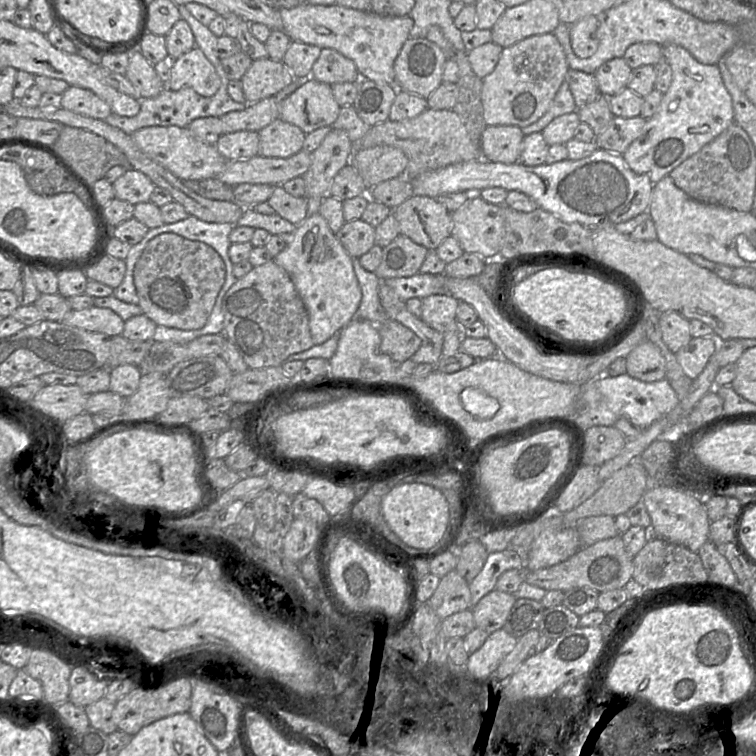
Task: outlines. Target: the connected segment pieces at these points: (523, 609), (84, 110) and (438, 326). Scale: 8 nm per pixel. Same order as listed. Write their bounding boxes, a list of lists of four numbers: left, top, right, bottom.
[[502,599,544,639],[61,86,112,120],[421,293,459,333]]

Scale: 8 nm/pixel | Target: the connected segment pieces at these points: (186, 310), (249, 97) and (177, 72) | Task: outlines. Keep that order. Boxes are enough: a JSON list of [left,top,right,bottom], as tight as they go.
[[133,233,225,330],[240,57,293,104],[166,46,220,97]]

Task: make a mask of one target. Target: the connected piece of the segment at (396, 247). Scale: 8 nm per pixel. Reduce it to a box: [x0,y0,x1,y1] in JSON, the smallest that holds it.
[374,234,428,281]

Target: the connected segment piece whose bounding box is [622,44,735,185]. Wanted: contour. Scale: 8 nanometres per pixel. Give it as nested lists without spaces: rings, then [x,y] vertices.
[[[661,46],[663,60],[672,70],[670,87],[657,112],[646,120],[641,135],[622,154],[629,168],[647,174],[653,185],[735,123],[732,98],[718,66],[700,63],[681,46]]]

